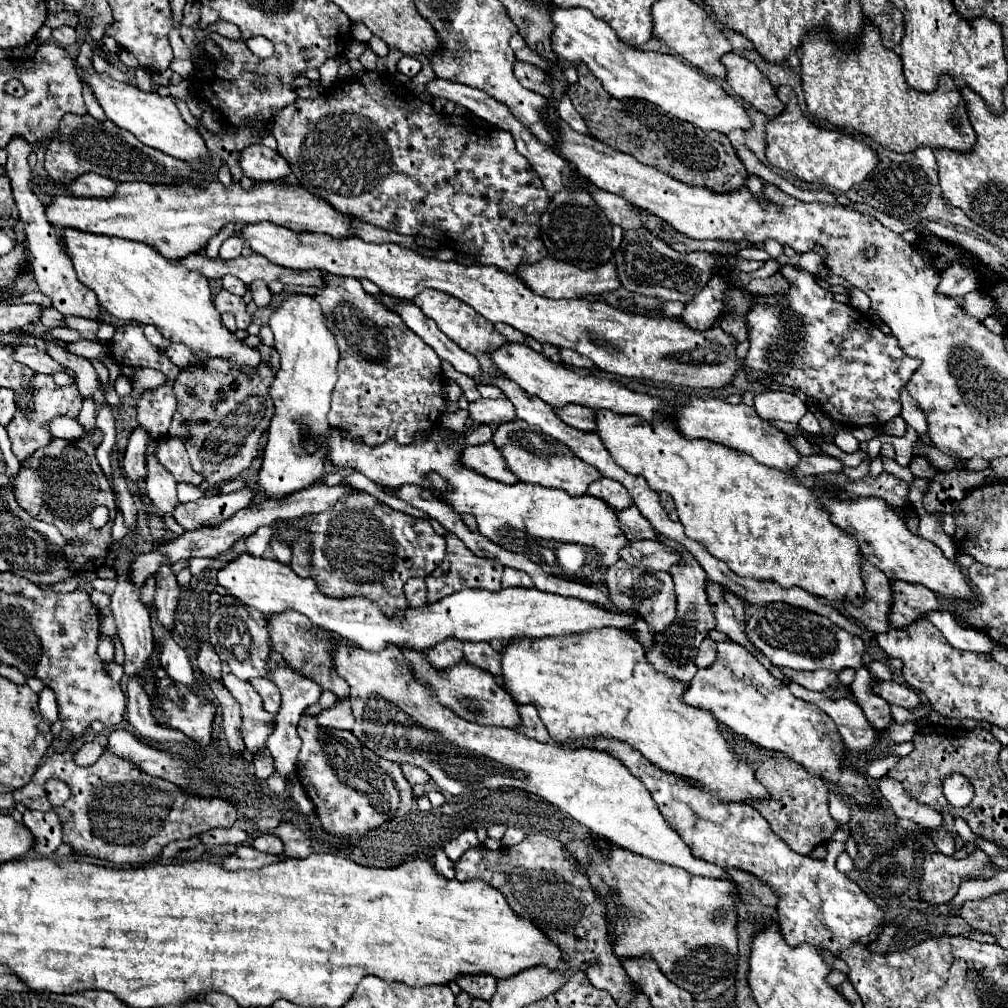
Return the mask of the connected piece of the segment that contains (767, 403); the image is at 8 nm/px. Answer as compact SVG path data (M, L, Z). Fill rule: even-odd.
M761 392L755 396L755 412L763 420L783 420L797 424L807 414L807 404L791 392Z

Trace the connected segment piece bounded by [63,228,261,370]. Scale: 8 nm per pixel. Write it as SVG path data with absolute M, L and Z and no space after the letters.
M73 228L65 230L63 240L77 278L97 294L99 304L115 318L151 324L163 338L185 344L191 354L205 352L207 358L227 360L231 368L239 370L257 368L261 360L257 348L247 346L221 324L221 314L211 298L209 280L201 272L171 264L143 242L87 234Z

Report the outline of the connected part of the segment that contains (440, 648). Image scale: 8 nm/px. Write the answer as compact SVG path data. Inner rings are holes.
M445 640L427 650L425 656L435 670L447 670L463 660L463 646L459 644L459 640Z

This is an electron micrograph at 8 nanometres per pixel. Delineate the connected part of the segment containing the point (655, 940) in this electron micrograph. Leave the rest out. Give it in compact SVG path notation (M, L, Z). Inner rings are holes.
M575 838L565 846L585 870L593 890L607 904L607 918L615 920L617 940L611 942L617 958L649 954L661 972L679 988L701 994L737 970L737 916L715 920L715 912L735 910L733 880L691 876L689 872L633 854L611 844L611 858L603 858L593 838Z

